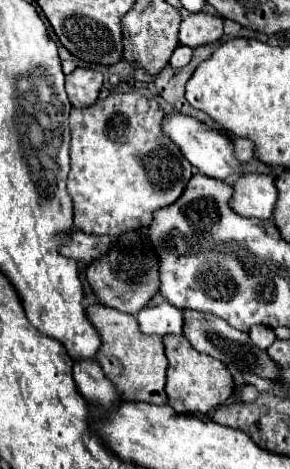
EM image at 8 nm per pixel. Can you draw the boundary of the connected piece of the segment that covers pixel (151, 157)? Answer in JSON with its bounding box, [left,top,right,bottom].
[68,92,192,236]

